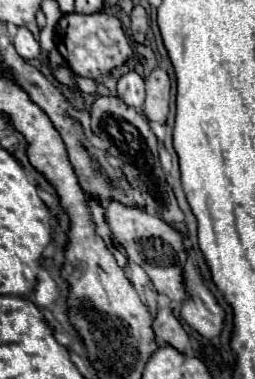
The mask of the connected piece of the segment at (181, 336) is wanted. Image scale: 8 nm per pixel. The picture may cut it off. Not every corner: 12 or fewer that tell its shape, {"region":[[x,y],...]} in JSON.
{"region":[[171,308],[159,310],[153,322],[159,346],[185,352],[189,344]]}

